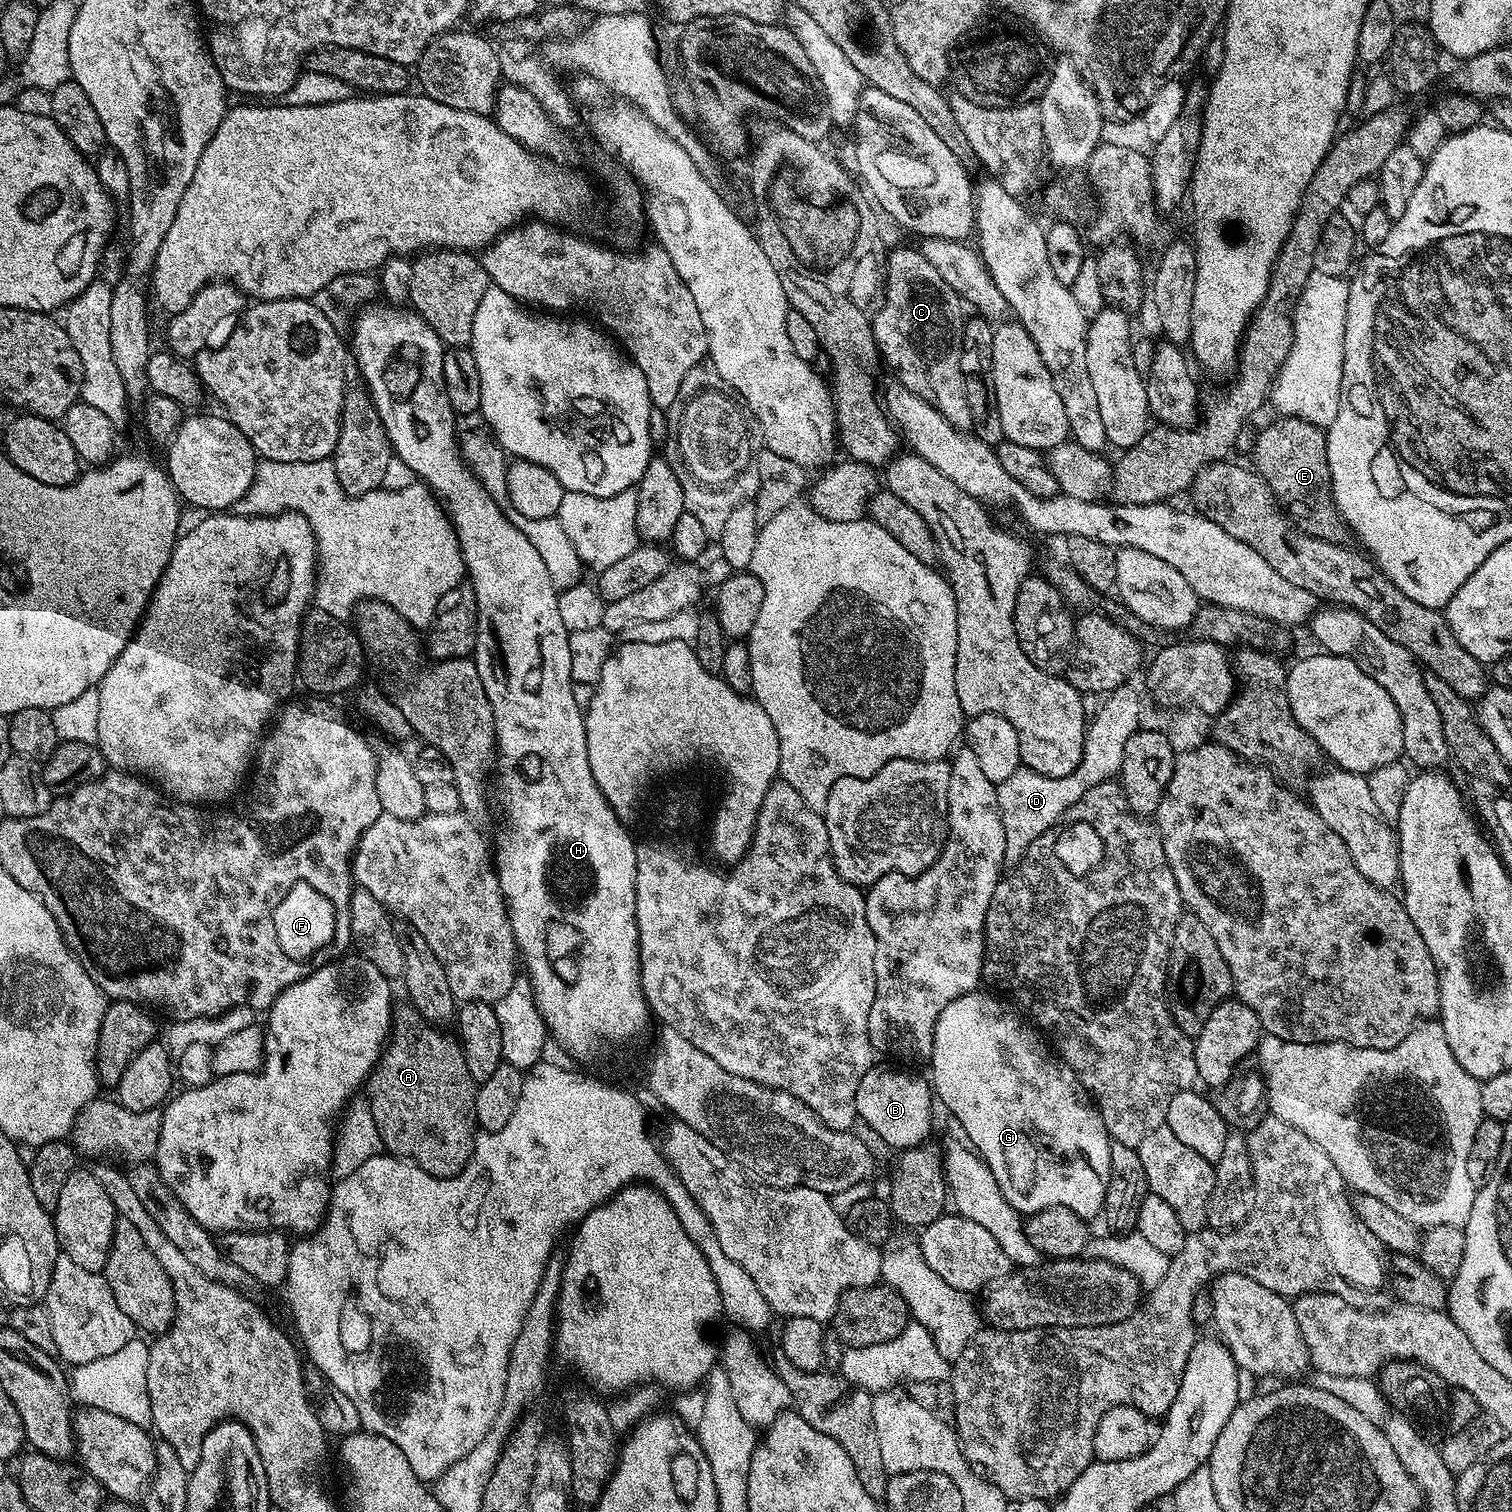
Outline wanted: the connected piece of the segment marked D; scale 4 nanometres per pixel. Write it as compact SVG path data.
M1129 682L1118 686L1101 699L1104 701L1101 702L1096 717L1093 720L1091 717L1084 734L1084 753L1080 759L1080 765L1073 772L1062 778L1046 778L1034 770L1021 766L1018 770L1014 770L1014 774L1010 774L1010 778L1006 778L1006 782L996 785L998 806L1002 814L1002 830L1006 830L1006 854L1004 858L1009 865L1015 866L1020 863L1020 859L1024 857L1030 842L1034 842L1034 838L1046 834L1046 830L1056 828L1063 821L1065 812L1071 810L1074 802L1078 802L1082 798L1082 794L1086 794L1086 790L1111 781L1119 773L1122 766L1122 754L1126 754L1126 742L1130 742L1130 738L1142 724L1139 716L1140 696L1136 693L1134 685L1135 683Z

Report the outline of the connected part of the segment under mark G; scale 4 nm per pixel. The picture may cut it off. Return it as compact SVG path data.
M984 991L968 992L962 998L954 998L954 1002L950 1002L950 1006L946 1006L946 1010L942 1010L942 1014L938 1014L938 1022L934 1026L934 1046L932 1047L930 1061L930 1067L932 1067L930 1087L935 1099L939 1103L941 1100L952 1111L953 1118L964 1127L965 1134L963 1133L963 1135L971 1141L975 1151L983 1156L985 1162L990 1166L1006 1202L1010 1202L1010 1206L1014 1206L1017 1212L1031 1214L1054 1206L1066 1206L1070 1210L1074 1210L1074 1214L1079 1216L1085 1218L1099 1217L1104 1211L1106 1186L1110 1182L1110 1150L1113 1145L1113 1141L1110 1139L1106 1126L1100 1117L1099 1108L1096 1107L1091 1095L1074 1074L1074 1070L1070 1070L1070 1066L1065 1060L1060 1059L1059 1055L1045 1043L1041 1033L1015 1007L1012 1007L1013 1009L1007 1008L999 1000L999 998L1001 999L999 995L993 994L991 991L988 991L989 993Z

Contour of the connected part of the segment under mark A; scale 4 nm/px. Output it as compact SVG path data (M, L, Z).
M411 1006L397 1007L392 1013L390 1039L372 1071L366 1085L366 1103L374 1114L378 1134L384 1148L391 1155L417 1164L431 1176L456 1176L468 1165L472 1151L476 1149L478 1125L476 1122L476 1090L470 1070L466 1070L466 1058L455 1035L443 1036L437 1025L429 1024Z

